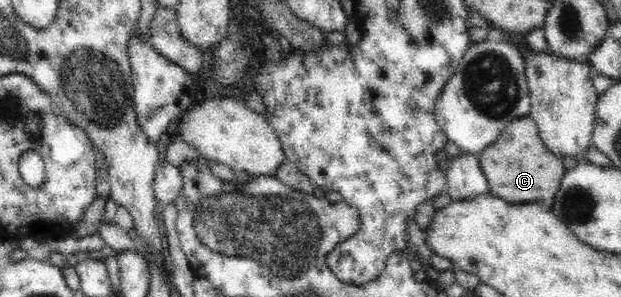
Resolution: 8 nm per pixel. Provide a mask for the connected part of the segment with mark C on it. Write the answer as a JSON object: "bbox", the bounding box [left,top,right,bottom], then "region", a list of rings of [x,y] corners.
{"bbox":[478,116,568,209],"region":[[[529,116],[509,122],[496,141],[478,153],[478,158],[493,196],[512,204],[538,202],[546,209],[551,209],[561,179],[568,170],[563,166],[563,158],[545,147],[535,120]]]}

